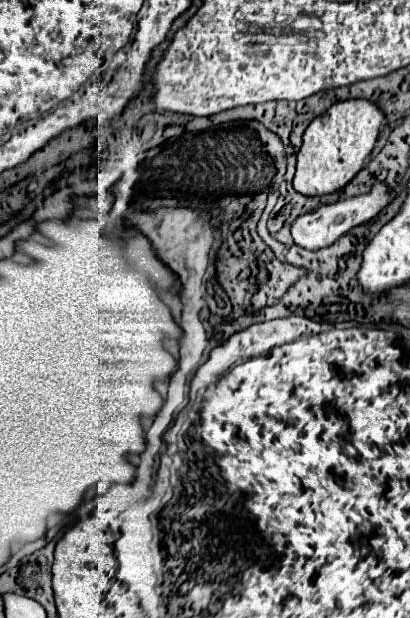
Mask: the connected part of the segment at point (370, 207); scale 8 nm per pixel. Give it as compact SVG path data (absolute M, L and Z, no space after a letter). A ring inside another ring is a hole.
M374 183L372 189L366 193L366 195L360 195L360 197L348 197L348 199L336 199L334 203L328 203L328 205L322 205L318 209L312 209L304 215L300 215L290 231L292 231L292 239L296 245L304 247L304 249L310 249L310 251L316 251L316 249L322 249L322 247L330 247L338 237L342 237L344 233L348 233L352 227L356 225L362 225L370 219L374 219L380 211L384 211L388 205L392 203L392 193L388 187L384 187L384 183Z

